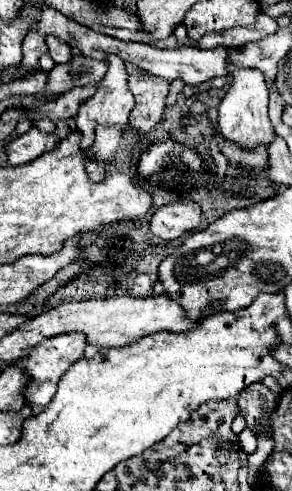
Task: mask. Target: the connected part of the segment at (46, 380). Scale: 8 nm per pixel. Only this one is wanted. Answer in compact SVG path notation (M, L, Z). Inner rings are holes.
M60 334L60 336L52 336L48 340L40 342L40 346L36 346L28 352L28 356L24 358L24 362L26 362L24 372L26 372L30 382L28 382L28 386L24 388L22 394L24 394L24 400L30 406L32 414L38 414L40 406L46 406L52 400L52 396L56 394L56 384L62 378L62 374L76 360L84 358L84 346L86 346L86 342L84 342L82 334Z

